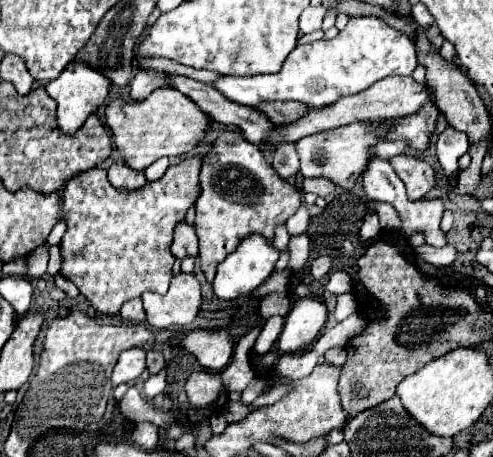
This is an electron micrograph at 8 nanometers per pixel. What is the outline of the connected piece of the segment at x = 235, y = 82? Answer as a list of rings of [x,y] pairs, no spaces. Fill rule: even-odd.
[[[358,16],[350,18],[346,28],[340,30],[336,38],[322,38],[294,48],[280,72],[250,78],[226,76],[214,82],[214,88],[218,88],[228,100],[250,108],[274,100],[298,100],[310,104],[312,108],[324,108],[342,96],[364,92],[370,84],[382,78],[410,76],[416,64],[416,48],[408,36],[390,28],[382,18]]]

